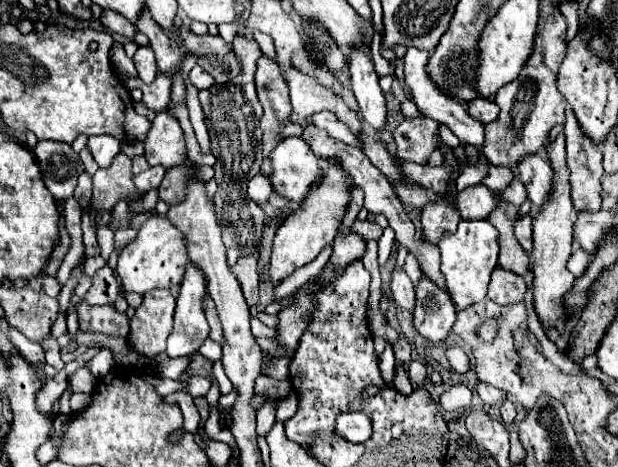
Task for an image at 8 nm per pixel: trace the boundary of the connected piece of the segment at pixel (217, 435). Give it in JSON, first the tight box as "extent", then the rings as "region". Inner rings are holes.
{"extent":[204,409,237,448],"region":[[[216,409],[210,411],[209,417],[204,423],[204,429],[211,439],[237,448],[235,439],[229,429],[223,429],[220,426],[219,412]]]}

